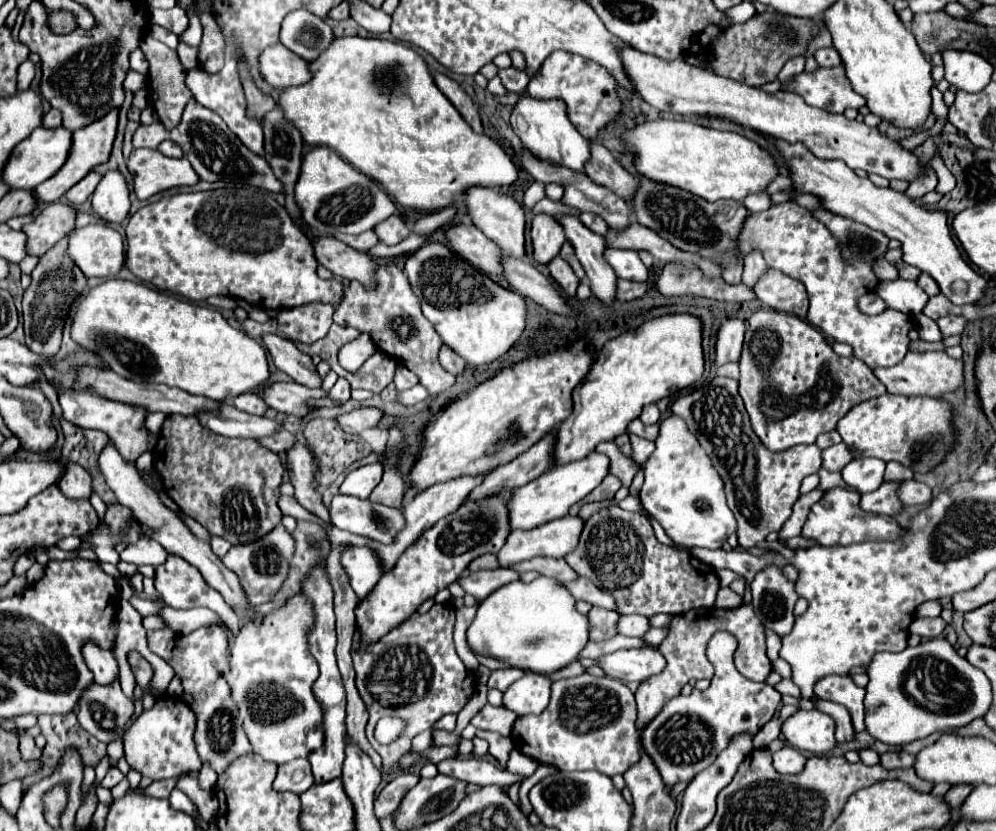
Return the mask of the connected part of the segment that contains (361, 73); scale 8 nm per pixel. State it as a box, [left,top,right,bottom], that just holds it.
[279,36,517,212]

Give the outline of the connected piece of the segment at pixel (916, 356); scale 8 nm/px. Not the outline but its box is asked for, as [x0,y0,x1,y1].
[875,352,963,398]

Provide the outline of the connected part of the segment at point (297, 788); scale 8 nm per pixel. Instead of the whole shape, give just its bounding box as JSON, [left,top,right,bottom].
[275,758,313,794]

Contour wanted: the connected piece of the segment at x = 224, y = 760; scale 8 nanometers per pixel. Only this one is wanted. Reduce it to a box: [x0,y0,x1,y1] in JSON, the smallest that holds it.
[147,625,253,774]

